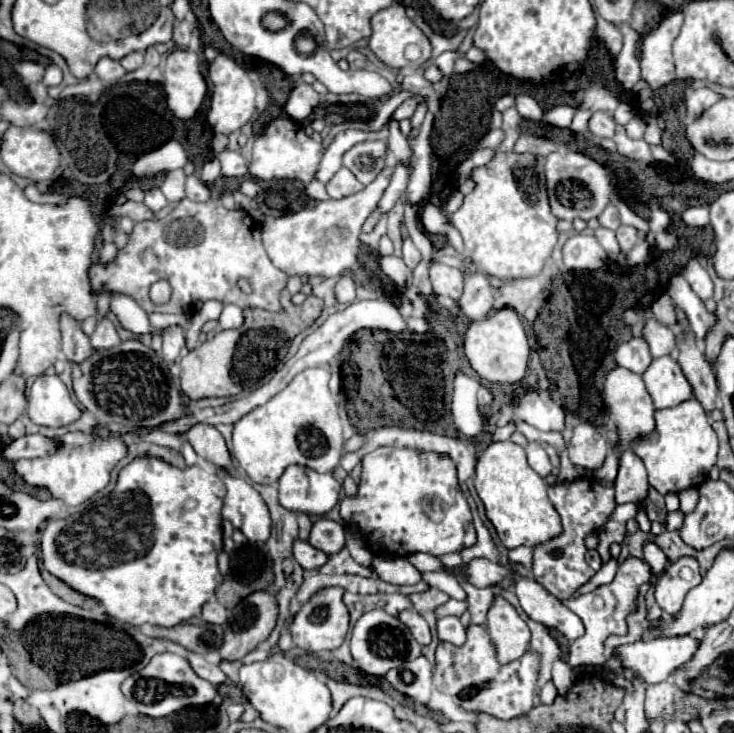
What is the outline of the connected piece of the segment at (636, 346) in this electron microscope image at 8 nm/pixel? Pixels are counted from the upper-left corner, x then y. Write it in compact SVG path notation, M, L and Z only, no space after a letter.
M632 338L616 350L616 364L622 368L628 368L634 374L642 374L652 362L648 344L642 338Z

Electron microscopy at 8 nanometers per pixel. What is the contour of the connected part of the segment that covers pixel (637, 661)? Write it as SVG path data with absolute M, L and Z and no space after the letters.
M678 636L678 638L646 638L646 640L638 640L632 644L624 644L618 646L614 650L614 656L620 660L624 670L632 670L634 678L644 680L646 684L656 684L666 680L678 666L682 666L684 662L688 662L692 658L692 654L698 648L698 640L690 638L690 636Z

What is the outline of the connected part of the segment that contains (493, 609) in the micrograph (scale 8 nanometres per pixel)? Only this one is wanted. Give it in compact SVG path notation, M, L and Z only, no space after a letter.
M500 594L494 596L494 602L488 610L486 630L496 646L500 662L512 662L520 658L530 648L528 626L518 616L512 604Z

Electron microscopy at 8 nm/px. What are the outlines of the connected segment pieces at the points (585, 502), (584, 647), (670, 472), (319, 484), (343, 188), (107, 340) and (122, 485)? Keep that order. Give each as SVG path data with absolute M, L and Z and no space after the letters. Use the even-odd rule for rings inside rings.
M576 478L574 482L558 482L548 488L548 498L562 518L564 532L558 538L548 540L534 548L532 578L558 600L568 600L580 586L584 586L594 576L594 570L584 560L586 536L598 534L618 504L616 504L614 488L604 486L596 478ZM554 550L560 550L560 556L554 556L552 554Z
M628 558L624 564L620 564L612 584L598 586L594 592L582 594L582 596L566 602L566 606L586 626L586 634L569 645L568 663L570 666L586 666L586 670L590 674L594 674L596 668L601 667L606 662L606 658L604 658L604 640L612 634L618 634L618 636L626 634L624 618L626 618L626 614L630 614L634 610L638 586L648 582L648 578L650 578L650 566L636 560L636 558Z
M686 400L674 408L656 410L656 430L652 432L654 438L638 440L636 446L632 446L634 454L642 458L650 484L660 492L682 492L692 486L700 486L708 480L710 468L716 464L718 456L718 438L708 424L708 414L704 408L700 408L698 400Z
M288 466L278 480L280 504L292 512L312 516L328 514L340 496L342 486L332 474L318 474L310 468Z
M340 168L336 172L336 176L326 184L326 190L330 194L330 198L338 200L338 198L346 198L346 196L352 196L356 192L360 192L364 188L364 184L360 184L356 180L356 176L348 170L348 168Z
M100 318L98 324L96 324L94 334L90 336L90 342L92 342L94 350L108 350L108 348L120 344L120 338L116 334L114 324L108 318Z
M140 456L120 470L118 482L108 496L92 502L80 514L68 516L76 518L74 522L68 518L48 520L42 532L42 564L52 576L60 578L70 588L100 600L108 616L116 618L118 622L130 626L142 626L146 622L154 626L176 626L182 624L184 620L198 618L202 606L210 598L214 598L214 590L222 582L222 574L218 572L216 566L216 556L222 550L220 508L222 508L222 518L232 522L234 528L238 528L250 542L268 540L270 536L268 508L264 508L264 500L260 500L260 494L244 480L228 474L226 470L216 472L200 464L176 468L158 456ZM88 562L118 562L118 564L104 568L78 566Z

